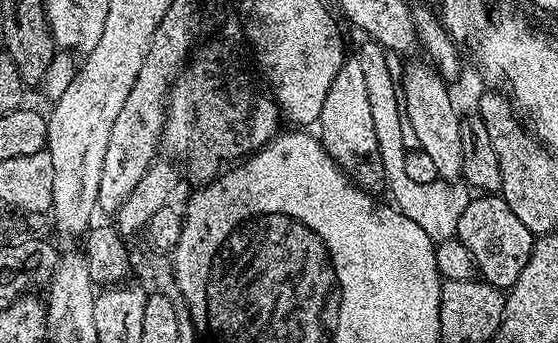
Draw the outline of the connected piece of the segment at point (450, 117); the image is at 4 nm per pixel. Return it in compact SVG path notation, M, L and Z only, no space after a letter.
M407 65L401 72L401 107L409 125L413 125L413 133L417 133L418 150L429 153L429 157L437 165L440 180L455 181L463 173L459 132L461 111L455 108L455 103L451 100L451 91L446 86L450 87L443 76L429 65Z

